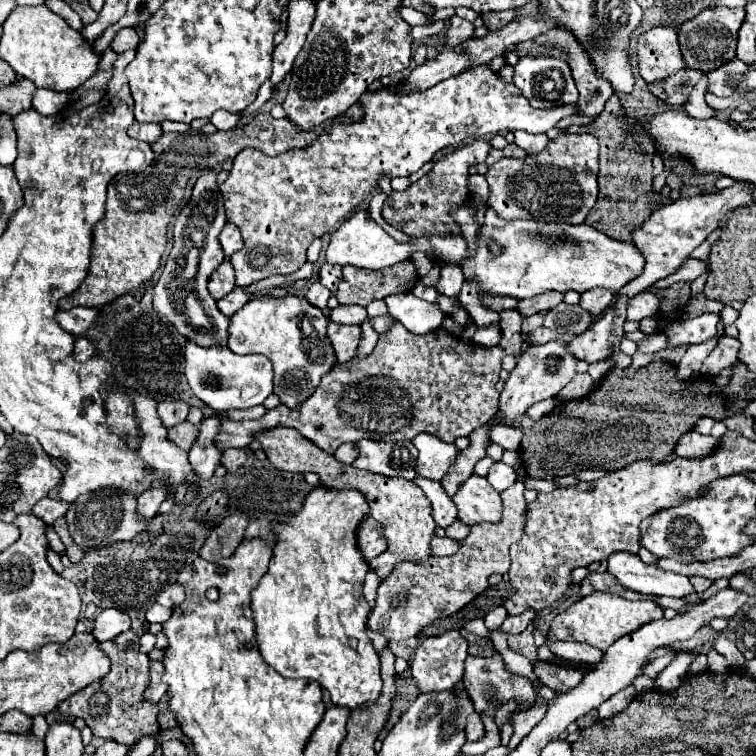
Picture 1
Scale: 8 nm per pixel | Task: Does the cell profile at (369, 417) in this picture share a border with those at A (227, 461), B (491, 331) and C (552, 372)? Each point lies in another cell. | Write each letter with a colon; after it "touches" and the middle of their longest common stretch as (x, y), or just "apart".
A: touches (235, 447)
B: touches (484, 346)
C: touches (498, 404)

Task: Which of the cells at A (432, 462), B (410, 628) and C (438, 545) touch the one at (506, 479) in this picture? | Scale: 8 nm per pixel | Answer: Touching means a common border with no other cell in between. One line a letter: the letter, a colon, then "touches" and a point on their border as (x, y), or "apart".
A: apart
B: touches (509, 486)
C: apart

